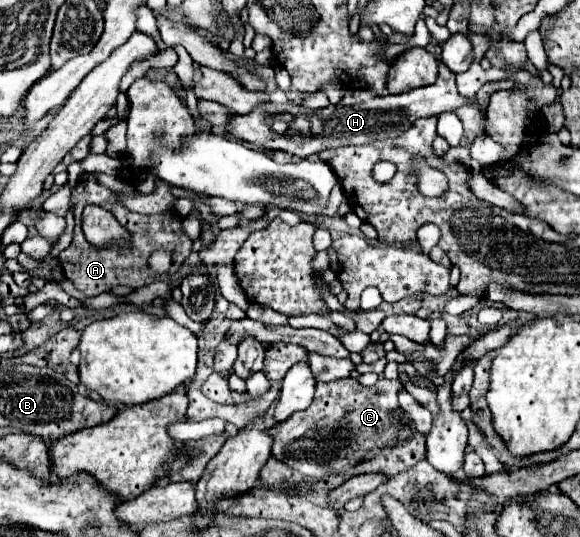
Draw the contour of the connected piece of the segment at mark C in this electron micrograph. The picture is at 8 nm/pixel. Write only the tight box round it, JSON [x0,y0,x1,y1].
[270,378,404,478]

